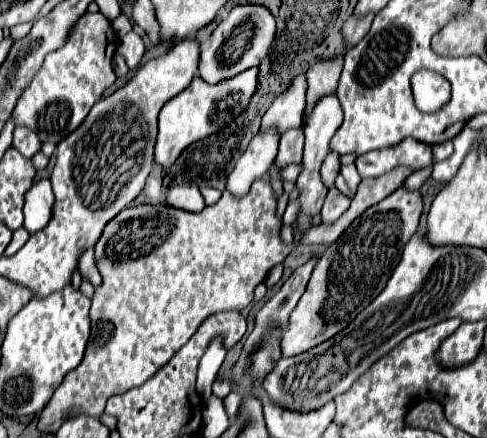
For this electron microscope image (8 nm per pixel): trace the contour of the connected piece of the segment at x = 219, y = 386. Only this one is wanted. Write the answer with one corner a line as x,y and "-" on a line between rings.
217,376
215,380
222,380
222,381
215,381
212,386
212,392
214,395
225,398
231,392
231,383
229,379

